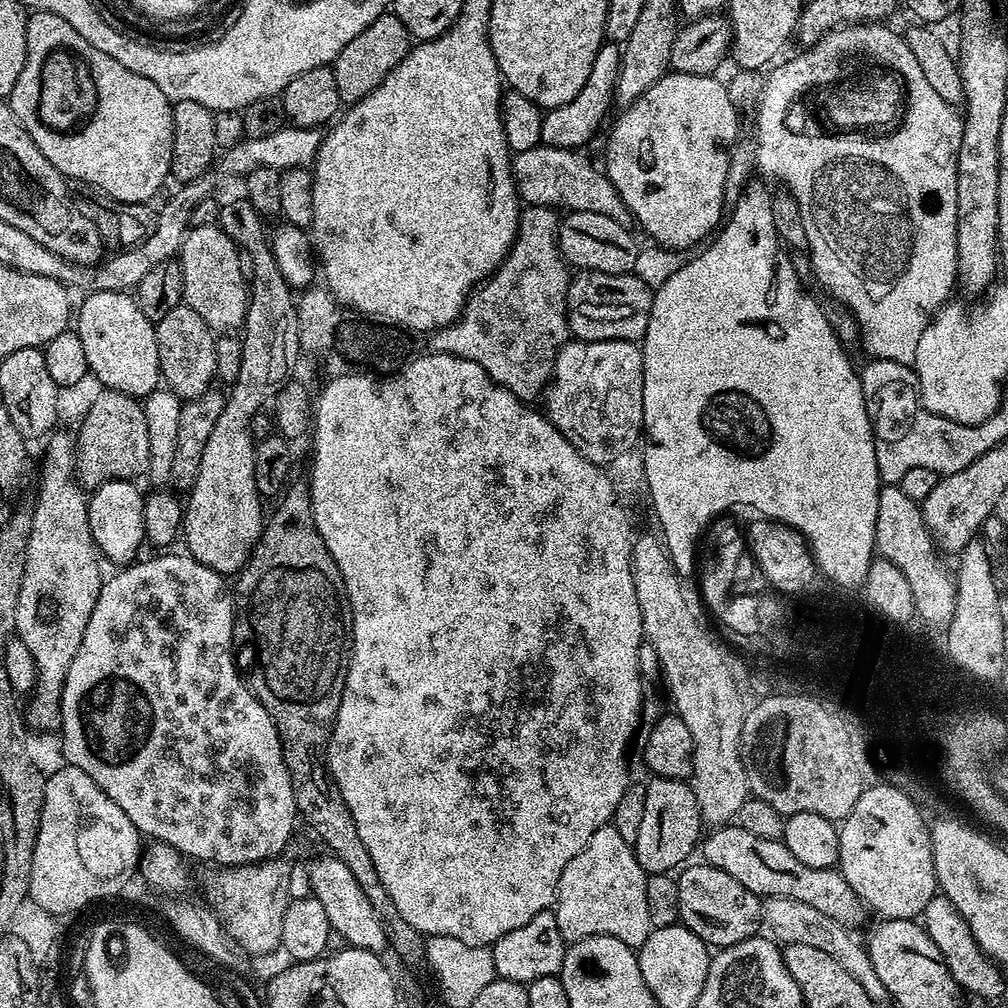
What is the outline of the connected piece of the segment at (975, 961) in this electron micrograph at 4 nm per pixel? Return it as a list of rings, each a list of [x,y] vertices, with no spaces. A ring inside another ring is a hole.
[[[937,894],[930,898],[930,902],[926,902],[922,923],[961,990],[965,993],[973,992],[984,1000],[996,1000],[1003,994],[1006,977],[1001,974],[999,966],[980,949],[970,926],[966,926],[962,914],[958,914],[958,910],[946,897]]]

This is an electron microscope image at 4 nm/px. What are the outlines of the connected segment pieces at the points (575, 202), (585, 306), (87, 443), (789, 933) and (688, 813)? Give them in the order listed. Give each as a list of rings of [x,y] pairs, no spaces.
[[[541,143],[537,148],[515,153],[512,158],[512,177],[516,183],[517,197],[528,206],[537,204],[543,208],[568,212],[606,214],[606,218],[614,222],[631,225],[632,211],[628,209],[626,202],[622,202],[618,190],[610,182],[607,171],[599,167],[596,169],[584,154],[580,150],[555,148]]]
[[[577,271],[568,281],[568,330],[577,340],[643,341],[653,289],[633,274]]]
[[[104,388],[92,400],[80,433],[75,433],[76,475],[83,487],[93,490],[107,480],[135,481],[150,466],[150,433],[146,430],[143,403],[130,394]]]
[[[766,896],[762,900],[762,914],[764,915],[762,924],[770,933],[771,939],[787,946],[815,946],[818,950],[830,954],[842,970],[850,973],[850,978],[862,986],[862,990],[868,992],[874,1002],[889,999],[886,986],[882,986],[878,978],[878,970],[874,970],[874,962],[870,962],[870,954],[865,941],[856,937],[857,933],[851,928],[842,926],[842,922],[834,922],[827,914],[822,914],[822,910],[814,910],[814,906],[806,906],[806,902],[798,902],[794,898],[782,898],[781,896]]]
[[[652,776],[649,781],[644,784],[646,806],[642,813],[642,823],[638,826],[638,838],[634,845],[636,857],[644,872],[668,874],[673,871],[671,868],[679,869],[689,859],[687,856],[695,848],[697,851],[698,845],[701,843],[700,807],[698,798],[688,780]]]

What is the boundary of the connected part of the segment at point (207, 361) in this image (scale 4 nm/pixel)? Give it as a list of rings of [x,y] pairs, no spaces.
[[[182,302],[174,306],[174,310],[166,313],[162,319],[155,321],[155,325],[160,375],[167,391],[173,392],[184,402],[198,398],[203,392],[209,391],[213,387],[212,380],[217,379],[217,337],[201,314]]]

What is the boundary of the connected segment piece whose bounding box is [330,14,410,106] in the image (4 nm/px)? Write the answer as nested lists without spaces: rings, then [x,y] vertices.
[[[385,14],[374,18],[362,34],[358,34],[351,42],[346,42],[338,54],[338,58],[333,60],[330,67],[334,74],[334,82],[338,82],[338,94],[340,103],[344,106],[356,104],[366,94],[370,94],[402,62],[402,58],[407,54],[410,47],[410,37],[406,26],[394,14]]]

